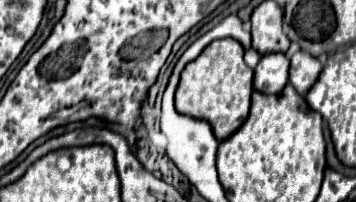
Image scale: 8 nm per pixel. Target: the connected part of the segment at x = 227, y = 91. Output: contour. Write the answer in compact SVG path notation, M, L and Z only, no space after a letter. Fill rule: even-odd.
M222 38L204 48L204 52L186 64L176 88L176 110L194 118L208 120L214 136L224 140L232 136L248 118L252 86L252 68L244 62L244 48L234 38Z

